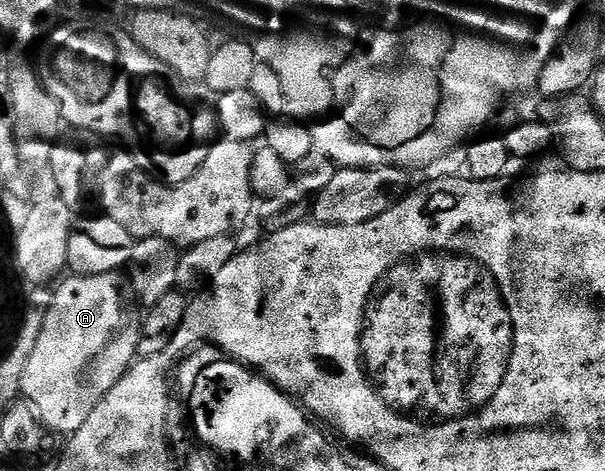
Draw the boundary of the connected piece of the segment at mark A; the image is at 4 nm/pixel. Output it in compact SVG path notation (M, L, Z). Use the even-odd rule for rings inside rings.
M116 273L72 275L65 278L59 284L61 287L57 289L48 311L43 312L44 324L38 337L38 345L34 345L30 361L26 361L26 373L20 382L20 390L23 398L36 406L42 422L55 431L57 436L71 437L78 429L82 429L86 425L86 417L90 417L101 401L116 390L118 381L137 358L135 355L140 347L142 315L132 308L133 300L126 290L125 280L123 283L120 278Z

